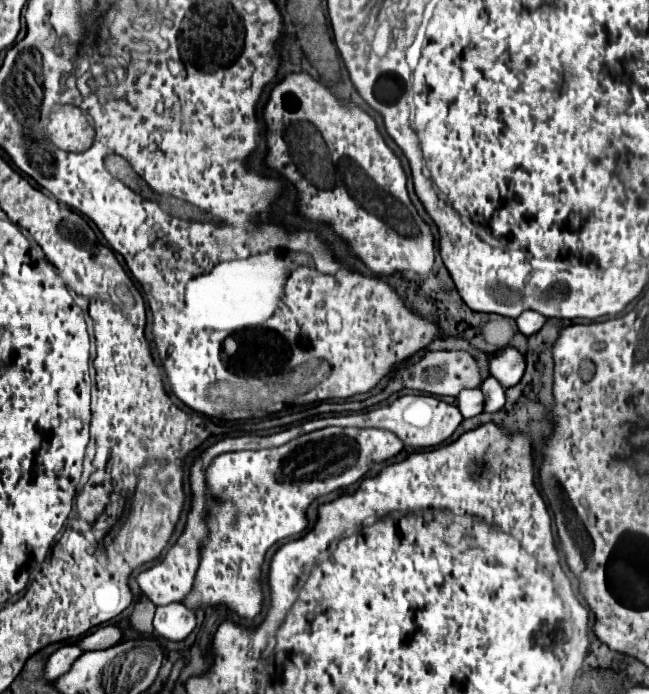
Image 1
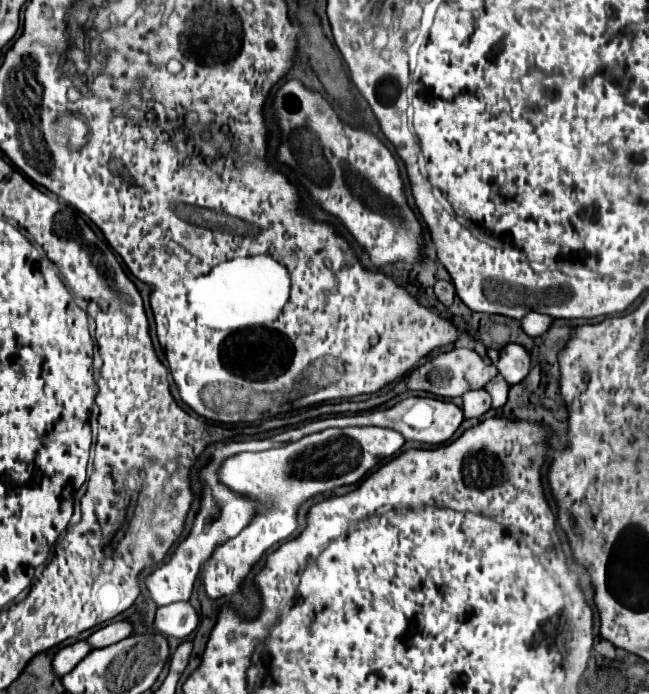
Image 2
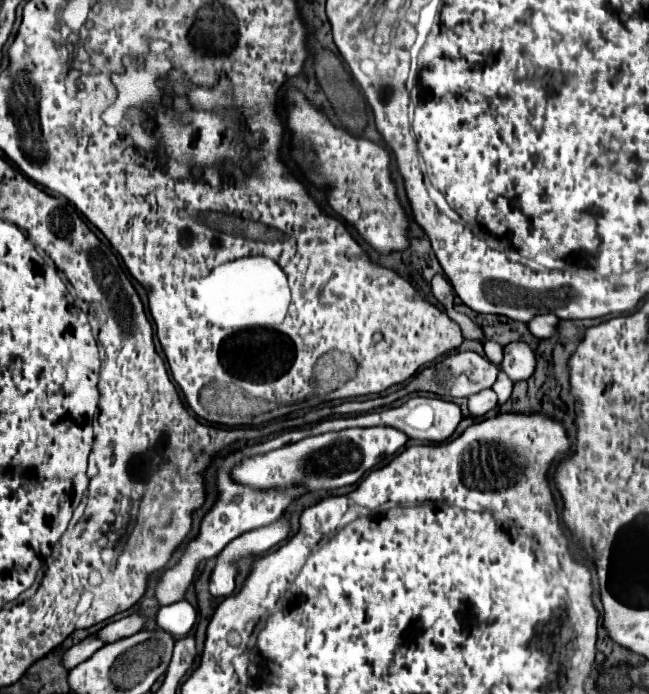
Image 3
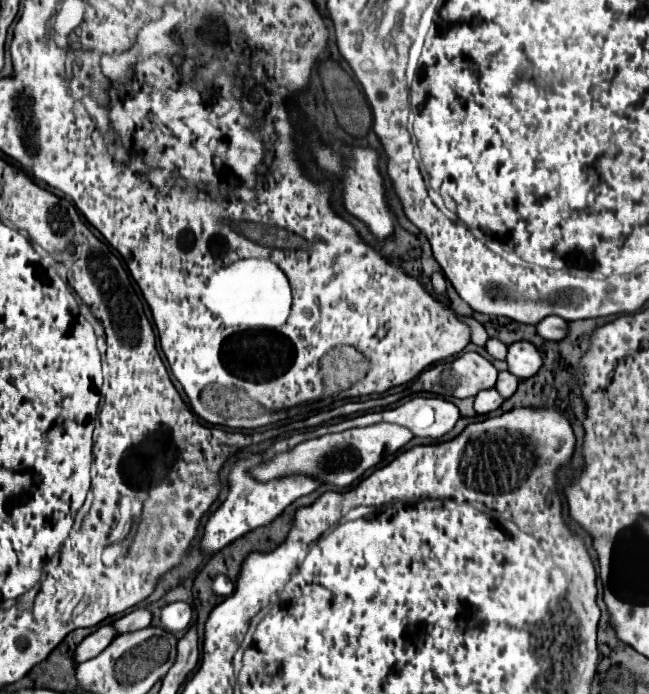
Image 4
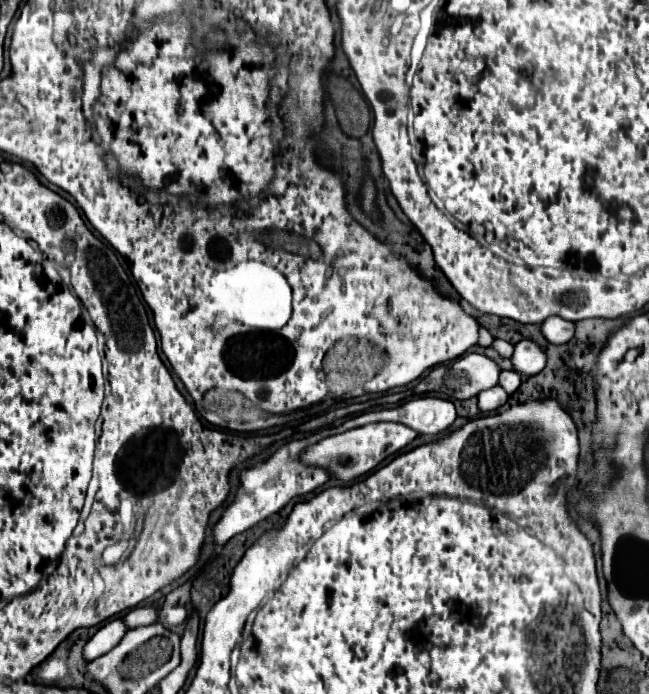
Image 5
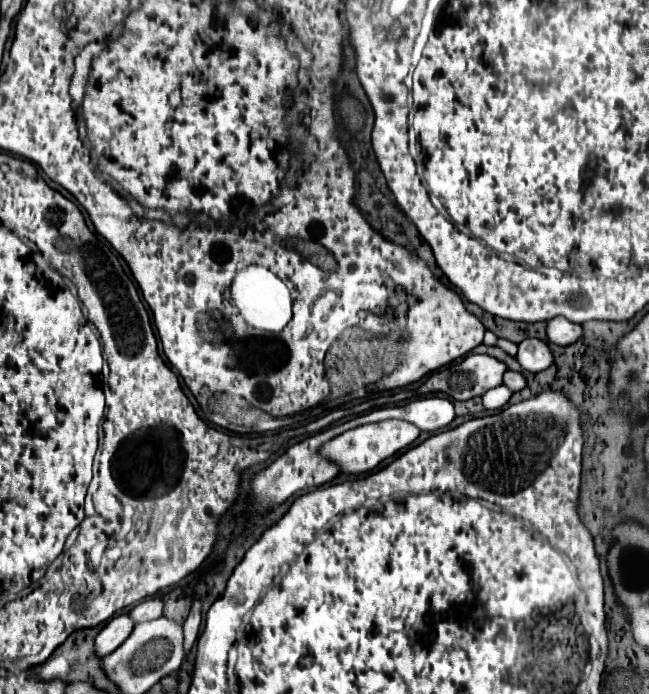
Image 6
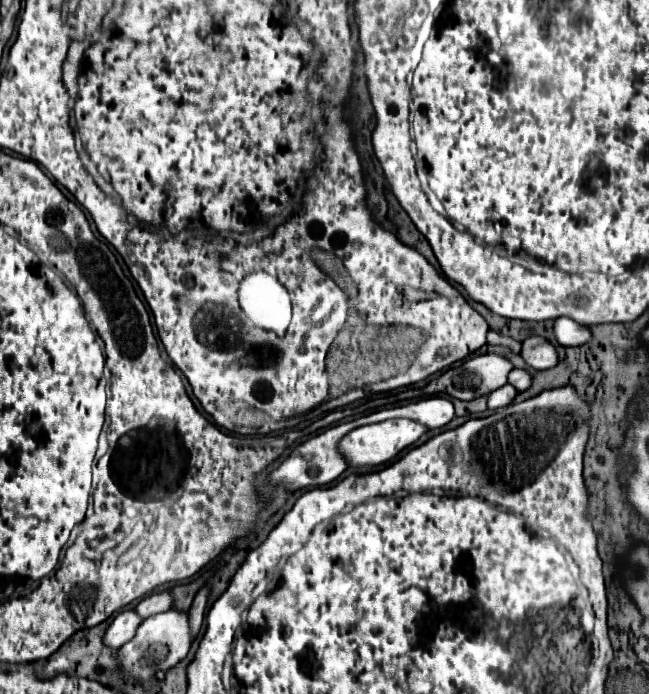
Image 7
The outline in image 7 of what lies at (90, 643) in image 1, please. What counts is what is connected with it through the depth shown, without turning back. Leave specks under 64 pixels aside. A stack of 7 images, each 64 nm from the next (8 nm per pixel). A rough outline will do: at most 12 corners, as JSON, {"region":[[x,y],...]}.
{"region":[[170,590],[154,592],[138,602],[136,612],[142,618],[172,608]]}

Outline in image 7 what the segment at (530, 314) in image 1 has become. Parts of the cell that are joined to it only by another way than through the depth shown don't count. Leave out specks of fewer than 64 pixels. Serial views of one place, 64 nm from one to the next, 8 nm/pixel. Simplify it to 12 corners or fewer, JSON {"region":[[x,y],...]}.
{"region":[[558,318],[554,334],[560,346],[592,340],[590,328],[572,318]]}

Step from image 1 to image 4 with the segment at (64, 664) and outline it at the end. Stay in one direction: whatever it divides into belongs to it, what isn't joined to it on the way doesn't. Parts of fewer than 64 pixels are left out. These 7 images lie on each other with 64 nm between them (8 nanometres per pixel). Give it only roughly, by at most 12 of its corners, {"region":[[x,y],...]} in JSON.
{"region":[[112,624],[100,626],[76,648],[76,662],[98,656],[116,638]]}

